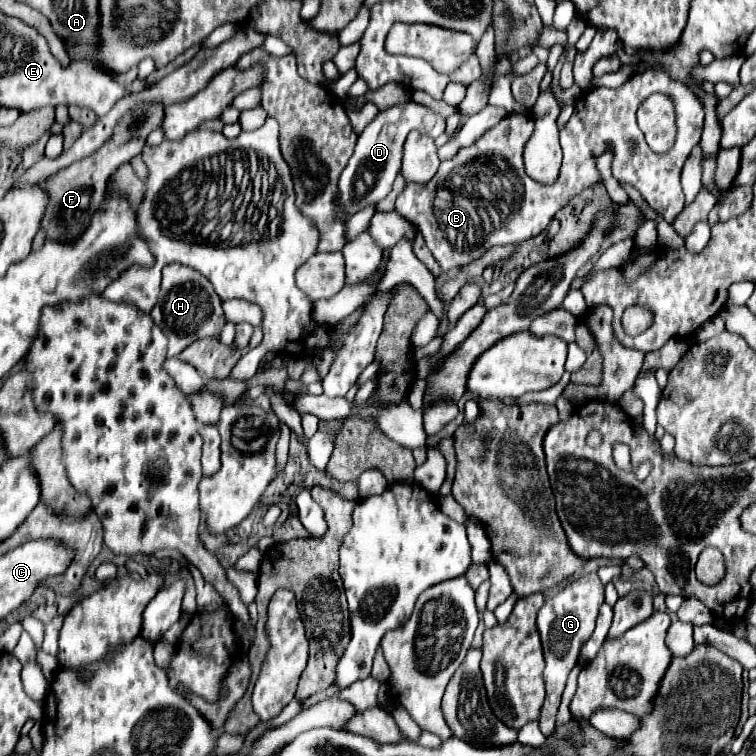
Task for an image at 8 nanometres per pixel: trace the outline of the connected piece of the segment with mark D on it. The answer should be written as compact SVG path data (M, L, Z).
M406 102L402 106L392 106L382 110L366 128L364 132L358 136L354 154L348 162L348 166L344 168L342 176L340 176L340 204L342 210L346 212L346 216L352 216L356 212L360 212L362 208L366 208L368 204L376 204L382 198L388 196L388 192L392 190L394 178L400 172L402 166L402 146L406 142L406 136L412 130L420 130L430 134L434 130L434 126L440 122L442 116L438 116L436 112L432 112L426 106L420 106L416 102Z

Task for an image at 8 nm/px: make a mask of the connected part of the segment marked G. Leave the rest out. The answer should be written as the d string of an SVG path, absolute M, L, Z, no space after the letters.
M590 572L590 574L584 574L584 576L568 582L558 594L548 596L544 600L544 606L538 612L536 626L538 626L538 632L542 638L542 650L544 650L544 658L546 658L546 668L544 668L546 700L544 700L542 714L540 714L540 730L546 738L552 736L556 730L556 712L560 706L560 696L562 696L566 678L568 678L570 670L576 666L582 644L594 632L598 608L602 606L602 602L604 602L604 586L602 586L598 574Z

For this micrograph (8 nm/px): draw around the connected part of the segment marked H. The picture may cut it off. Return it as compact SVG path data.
M170 264L162 270L162 290L156 306L150 312L154 324L168 336L168 358L178 356L186 346L202 336L218 336L226 324L222 312L222 300L216 294L210 280L206 280L194 268L182 264Z

